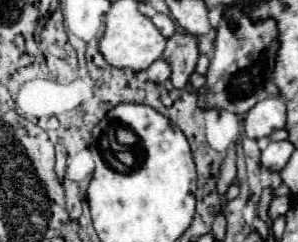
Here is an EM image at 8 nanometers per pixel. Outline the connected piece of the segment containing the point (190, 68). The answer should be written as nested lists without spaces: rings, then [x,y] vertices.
[[[174,34],[164,50],[164,58],[172,68],[172,84],[178,90],[184,90],[190,82],[190,76],[196,72],[198,48],[196,38],[190,34]]]

